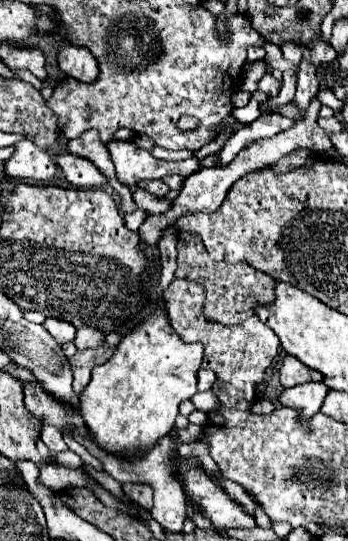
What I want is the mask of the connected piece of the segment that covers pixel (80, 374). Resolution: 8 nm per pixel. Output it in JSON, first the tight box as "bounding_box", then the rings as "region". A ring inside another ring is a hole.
{"bounding_box":[68,343,112,395],"region":[[[102,343],[100,347],[76,351],[74,357],[68,357],[72,375],[74,375],[72,389],[74,389],[76,395],[80,395],[86,389],[86,385],[90,383],[90,371],[92,371],[92,367],[106,363],[106,359],[110,359],[110,355],[112,355],[112,347],[108,347],[106,343]]]}

